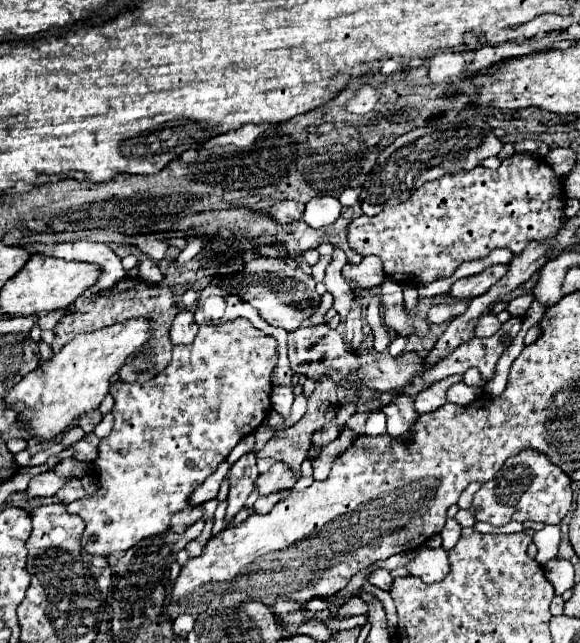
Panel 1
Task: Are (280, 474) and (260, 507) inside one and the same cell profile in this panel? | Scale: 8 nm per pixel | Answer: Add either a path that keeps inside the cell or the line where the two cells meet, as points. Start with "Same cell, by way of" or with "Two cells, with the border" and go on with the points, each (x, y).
Two cells, with the border (260, 496), (269, 496), (278, 493), (279, 491), (292, 490)

